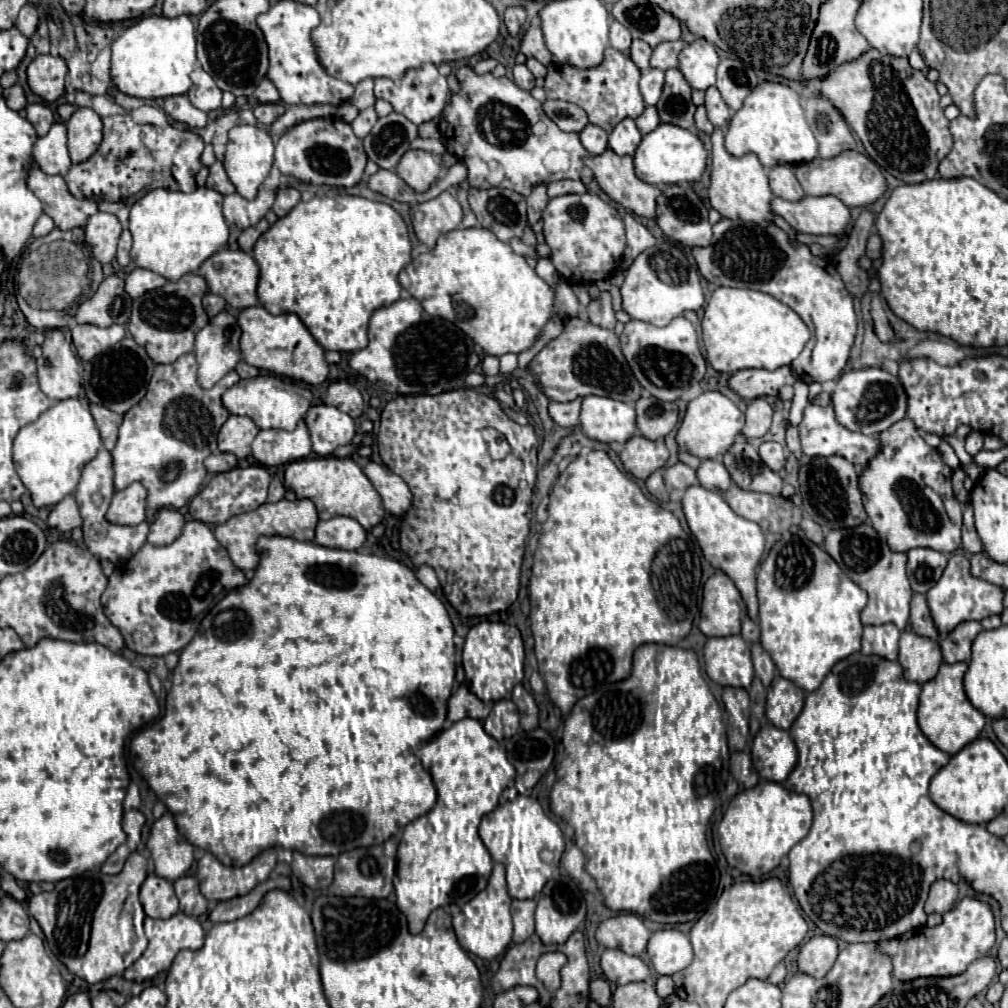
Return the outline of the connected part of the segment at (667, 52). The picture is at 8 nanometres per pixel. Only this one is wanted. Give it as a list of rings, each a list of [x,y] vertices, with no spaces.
[[[675,40],[675,42],[661,42],[651,56],[651,68],[659,68],[659,70],[669,70],[677,66],[677,54],[685,48],[683,40]]]

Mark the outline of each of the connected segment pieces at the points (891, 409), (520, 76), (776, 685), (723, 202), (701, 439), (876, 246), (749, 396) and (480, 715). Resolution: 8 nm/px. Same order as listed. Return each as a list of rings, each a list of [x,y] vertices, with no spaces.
[[[875,366],[861,368],[861,370],[849,370],[841,374],[831,394],[831,404],[835,410],[835,418],[841,426],[853,432],[867,434],[867,436],[875,436],[887,430],[891,424],[903,420],[907,412],[907,396],[905,396],[905,390],[899,378]]]
[[[517,64],[517,66],[513,68],[513,80],[515,80],[515,84],[517,84],[519,88],[523,88],[523,90],[531,90],[531,88],[535,86],[535,78],[533,78],[533,74],[527,70],[525,64]]]
[[[775,676],[767,692],[765,716],[777,728],[789,730],[805,702],[805,692],[783,676]]]
[[[719,126],[711,134],[711,144],[711,182],[707,188],[711,206],[725,218],[739,218],[743,222],[755,222],[761,226],[771,222],[773,212],[769,202],[773,198],[773,192],[769,190],[767,172],[757,160],[757,156],[745,154],[741,158],[733,158],[733,154],[729,154],[723,146],[723,128]]]
[[[707,390],[707,392],[701,392],[697,398],[693,398],[687,404],[685,418],[677,430],[677,444],[683,452],[689,452],[701,460],[719,458],[731,448],[743,424],[745,424],[745,414],[735,406],[733,400],[729,400],[721,392]]]
[[[871,234],[867,240],[867,248],[865,248],[865,256],[871,260],[877,260],[881,256],[881,238],[877,234]]]
[[[781,366],[777,370],[739,370],[731,376],[729,384],[739,398],[749,402],[757,396],[775,396],[781,386],[793,384],[795,380],[791,366]]]
[[[459,686],[457,692],[453,692],[448,700],[447,719],[452,723],[461,718],[485,720],[489,712],[491,708],[485,702],[481,702],[473,692],[469,692],[465,686]]]

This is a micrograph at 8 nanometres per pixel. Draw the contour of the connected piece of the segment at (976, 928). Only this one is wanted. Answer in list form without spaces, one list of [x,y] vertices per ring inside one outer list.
[[[963,898],[935,928],[915,930],[901,938],[881,940],[879,950],[893,958],[893,976],[897,980],[913,980],[917,976],[955,976],[967,970],[967,966],[985,956],[995,944],[995,916],[987,902],[977,898]]]

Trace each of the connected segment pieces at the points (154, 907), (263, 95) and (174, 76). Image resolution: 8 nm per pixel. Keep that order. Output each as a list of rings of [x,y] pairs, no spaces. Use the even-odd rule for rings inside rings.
[[[149,874],[141,886],[141,902],[145,898],[145,914],[151,918],[171,918],[179,910],[173,884],[157,874]]]
[[[263,78],[263,80],[257,84],[255,98],[257,98],[259,102],[277,102],[277,100],[279,100],[279,92],[277,92],[277,88],[273,86],[273,82],[271,82],[269,78]]]
[[[145,16],[111,42],[111,82],[115,88],[133,98],[165,98],[187,94],[191,88],[189,74],[195,70],[195,26],[189,16],[165,18],[165,16]]]

